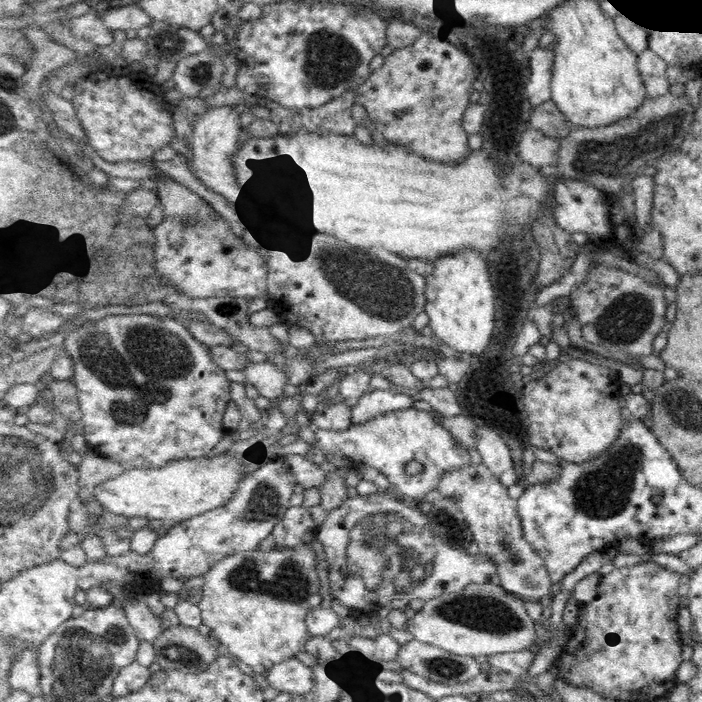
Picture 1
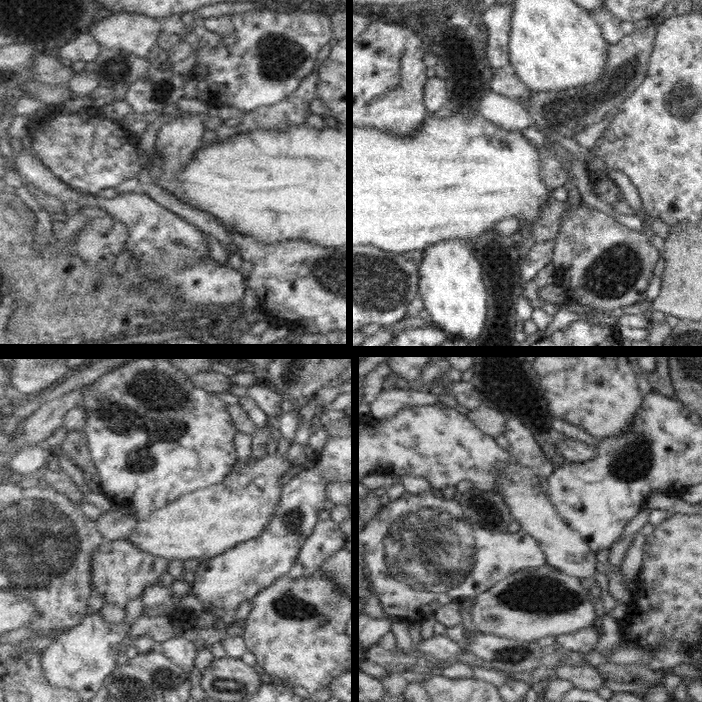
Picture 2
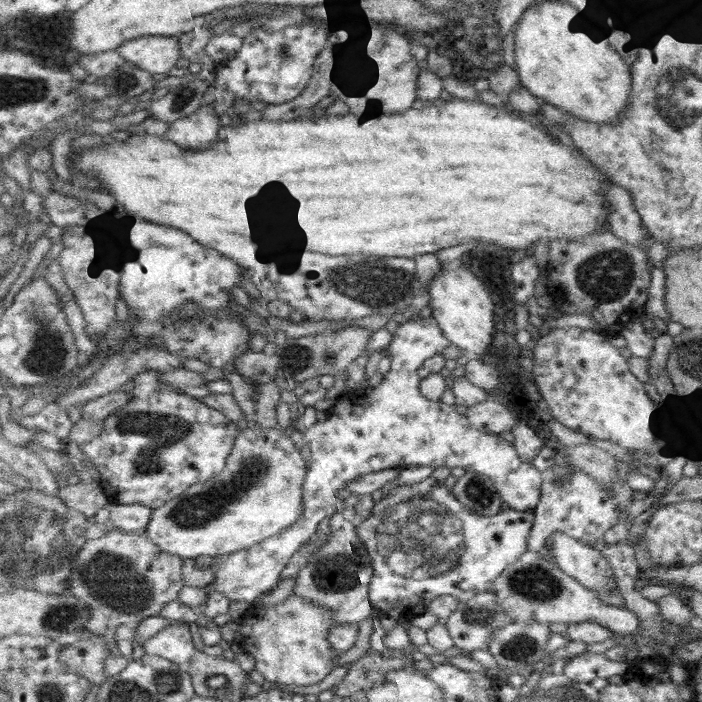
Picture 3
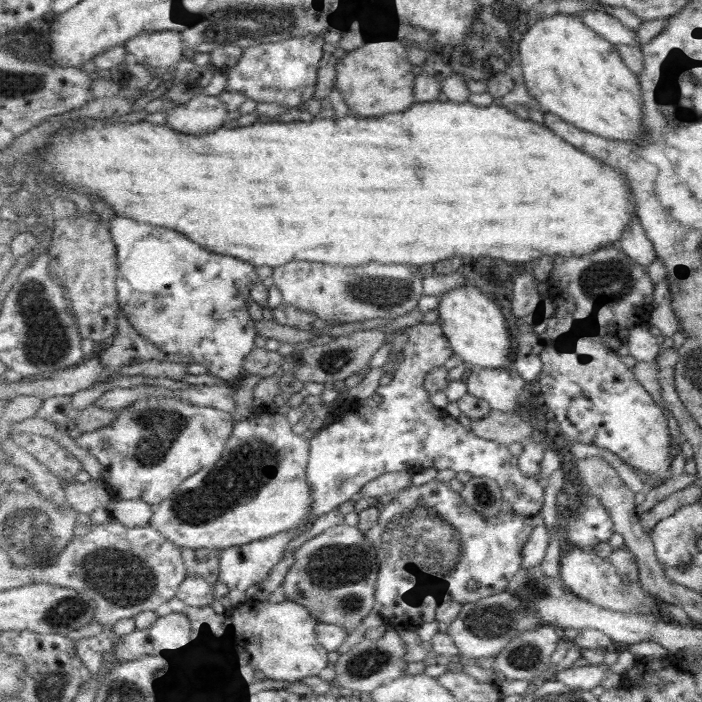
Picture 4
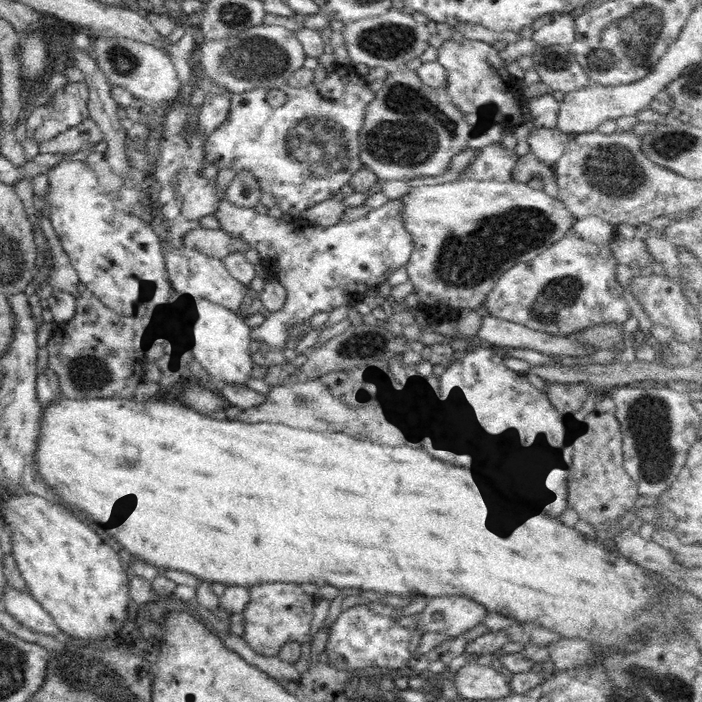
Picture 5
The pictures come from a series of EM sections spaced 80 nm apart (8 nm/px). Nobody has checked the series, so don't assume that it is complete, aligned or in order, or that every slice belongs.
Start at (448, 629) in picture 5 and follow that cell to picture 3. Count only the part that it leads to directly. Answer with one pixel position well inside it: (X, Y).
(203, 128)

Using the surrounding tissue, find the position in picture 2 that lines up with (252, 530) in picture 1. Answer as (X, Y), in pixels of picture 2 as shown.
(282, 551)

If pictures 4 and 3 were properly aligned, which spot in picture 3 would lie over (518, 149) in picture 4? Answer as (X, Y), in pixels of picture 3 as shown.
(516, 143)

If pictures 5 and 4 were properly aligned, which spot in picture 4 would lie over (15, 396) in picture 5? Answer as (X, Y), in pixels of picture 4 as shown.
(673, 245)

